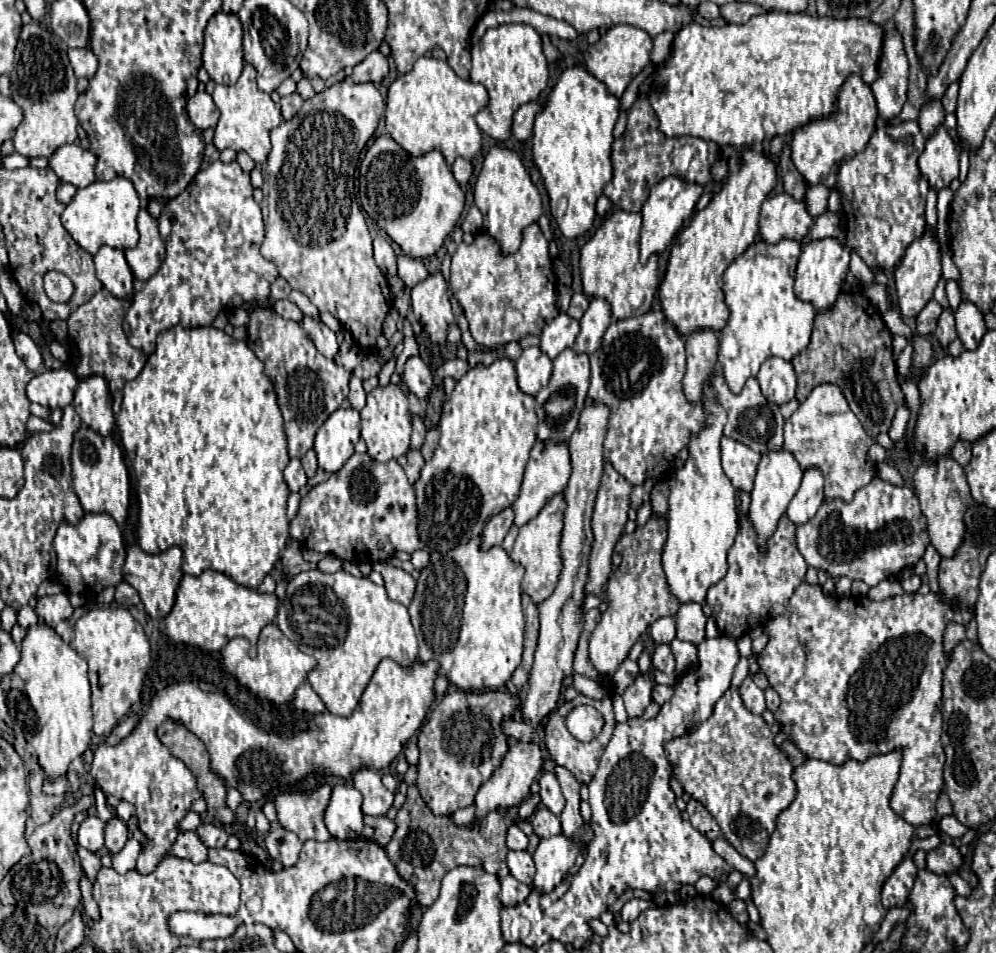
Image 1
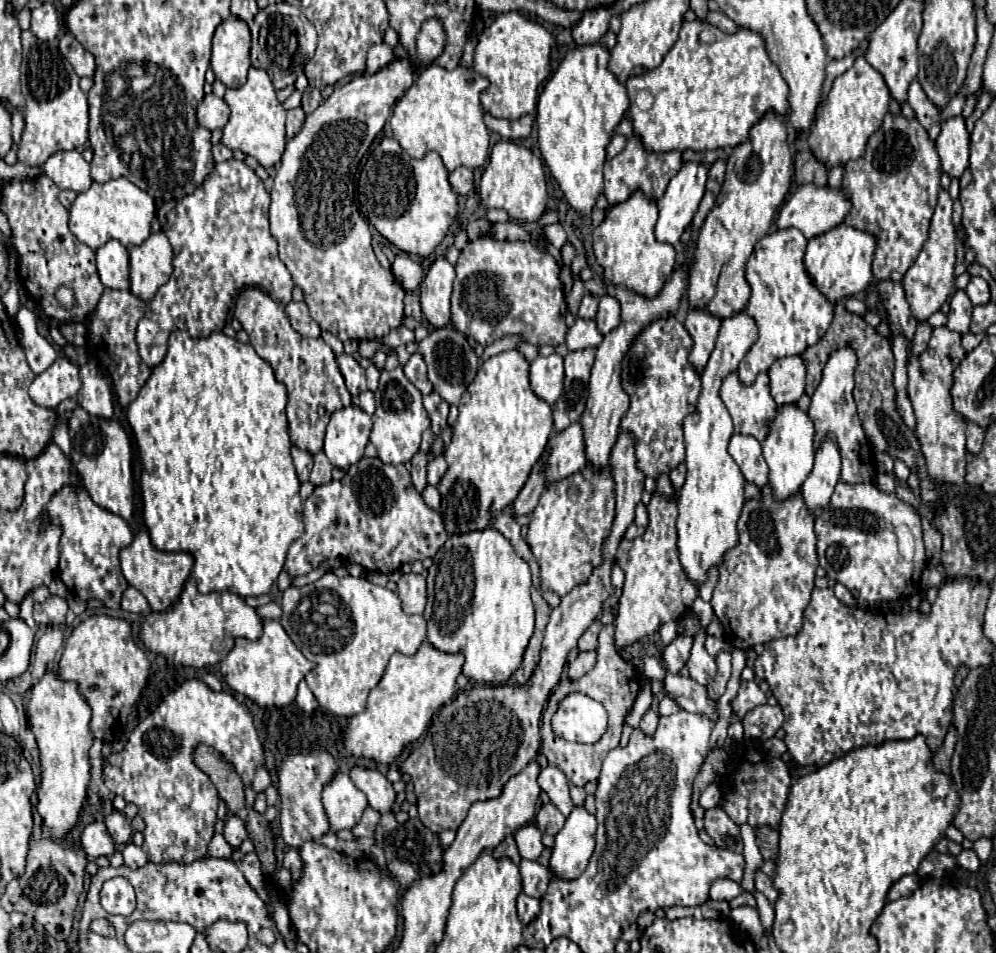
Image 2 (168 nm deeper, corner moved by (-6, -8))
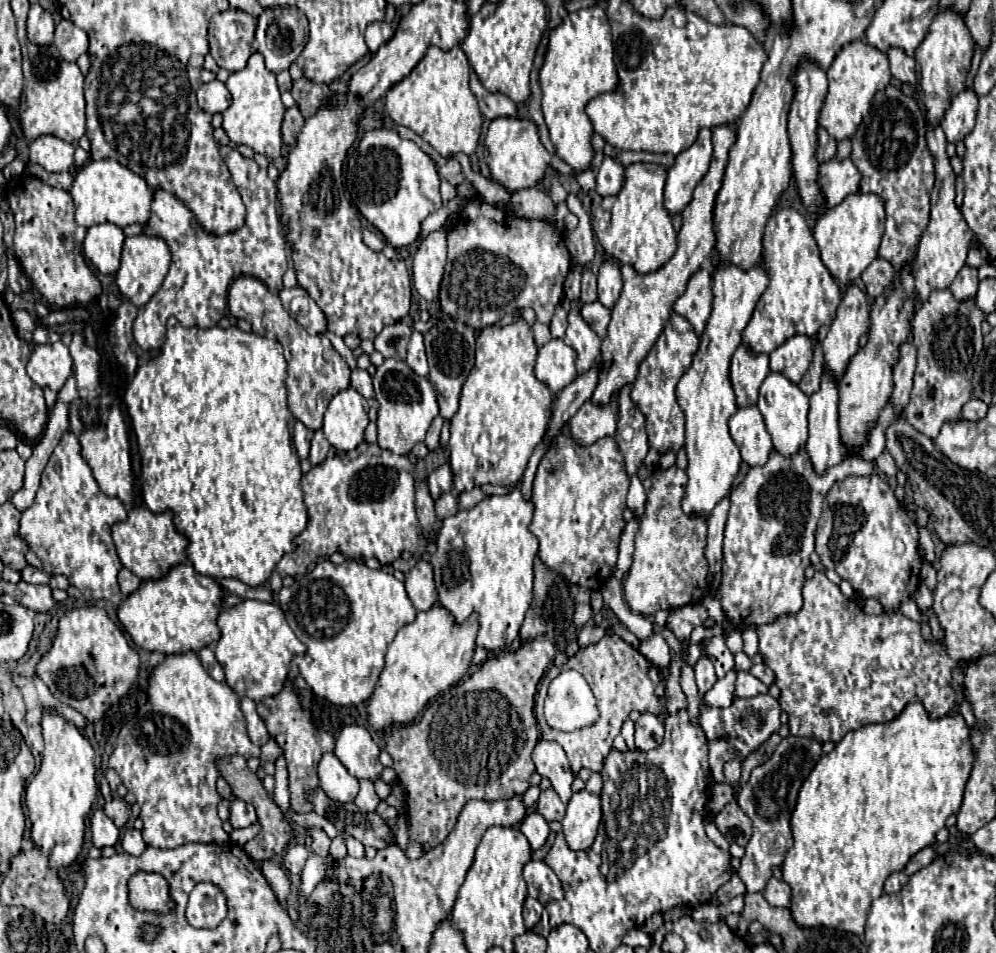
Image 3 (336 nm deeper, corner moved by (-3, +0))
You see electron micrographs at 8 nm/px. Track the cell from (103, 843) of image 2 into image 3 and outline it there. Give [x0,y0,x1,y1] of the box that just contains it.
[91,808,119,848]

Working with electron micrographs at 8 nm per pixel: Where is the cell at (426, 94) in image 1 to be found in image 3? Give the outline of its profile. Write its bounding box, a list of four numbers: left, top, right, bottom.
[387,46,483,158]

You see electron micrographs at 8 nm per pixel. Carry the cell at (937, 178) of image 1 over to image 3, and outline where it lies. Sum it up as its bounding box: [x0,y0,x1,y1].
[941,90,977,144]

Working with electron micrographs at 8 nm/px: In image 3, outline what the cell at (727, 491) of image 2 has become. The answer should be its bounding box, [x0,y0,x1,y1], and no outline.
[677,266,767,518]

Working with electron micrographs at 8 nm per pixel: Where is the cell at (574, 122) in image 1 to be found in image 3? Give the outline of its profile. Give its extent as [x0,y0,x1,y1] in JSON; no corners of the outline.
[539,6,619,176]

